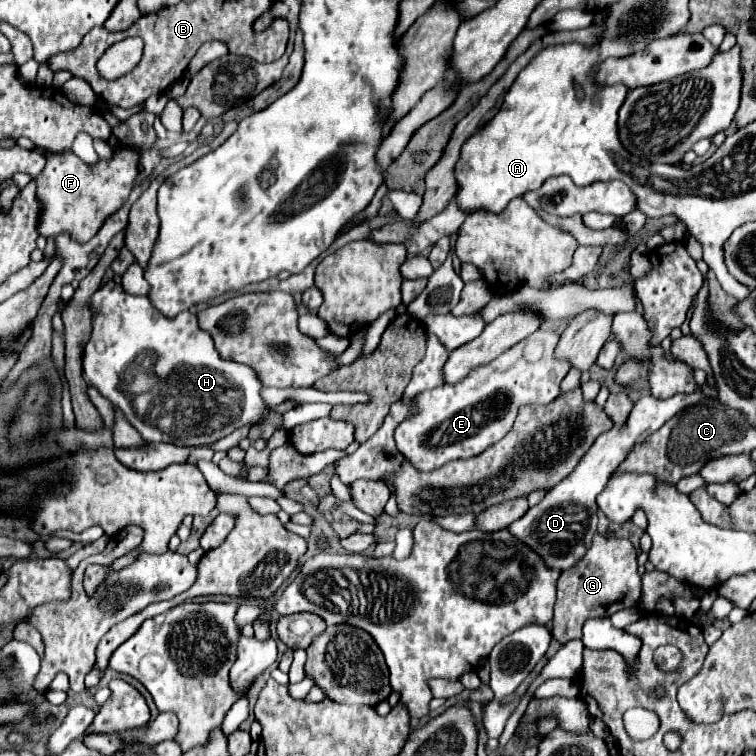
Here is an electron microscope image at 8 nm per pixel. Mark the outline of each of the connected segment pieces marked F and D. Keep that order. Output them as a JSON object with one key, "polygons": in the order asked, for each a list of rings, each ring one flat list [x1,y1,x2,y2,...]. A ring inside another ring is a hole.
{"polygons":[[[113,145,111,159,99,159,89,165,81,161,73,151,65,153,45,153,47,165,41,175,35,177,37,199,43,205,39,213,39,235,57,237,69,233,75,241,85,243,87,231,99,231,101,225,117,209,125,205,131,189,139,177,139,153,129,145]],[[697,389,691,395,673,395,669,399,655,399,651,395,641,397,625,427,615,425,613,429,609,429,607,433,603,433,601,437,597,437,597,441,591,445,591,449,581,457,579,465,573,469,573,473,569,473,563,481,559,481,543,499,539,505,531,507,521,519,513,521,507,529,509,533,519,539,521,543,525,543,529,549,533,549,545,563,549,569,557,569,557,571,567,571,571,567,575,567,583,555,587,553,593,535,597,533,597,495,603,491,603,487,609,481,609,475,613,475,613,471,617,469,617,465,627,457,627,453,635,447,635,443,645,441,651,433,655,433,665,421,669,421,671,417,675,417,679,411,683,411,689,405,697,405,705,399,707,395]]]}

